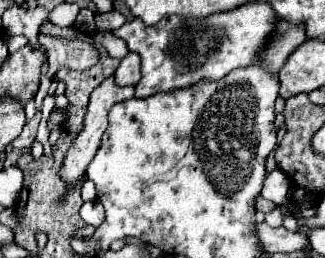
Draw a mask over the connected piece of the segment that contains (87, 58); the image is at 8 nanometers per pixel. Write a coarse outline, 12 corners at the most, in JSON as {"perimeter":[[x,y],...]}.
{"perimeter":[[38,35],[48,49],[48,79],[56,71],[98,61],[92,43]]}

